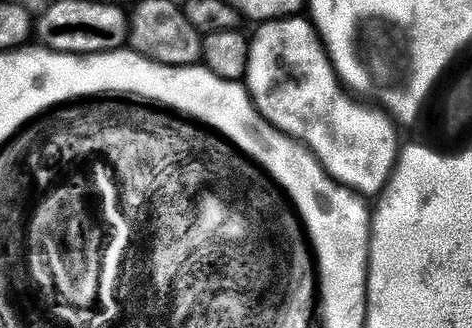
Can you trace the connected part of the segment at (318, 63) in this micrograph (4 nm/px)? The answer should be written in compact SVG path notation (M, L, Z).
M296 16L281 18L278 22L265 22L256 30L259 31L250 35L251 51L245 85L263 119L283 134L302 142L339 185L363 196L382 195L401 153L401 141L399 142L399 134L395 131L396 123L382 109L364 104L348 93L339 81L339 75L335 73L335 66L319 39L319 33L306 17Z

